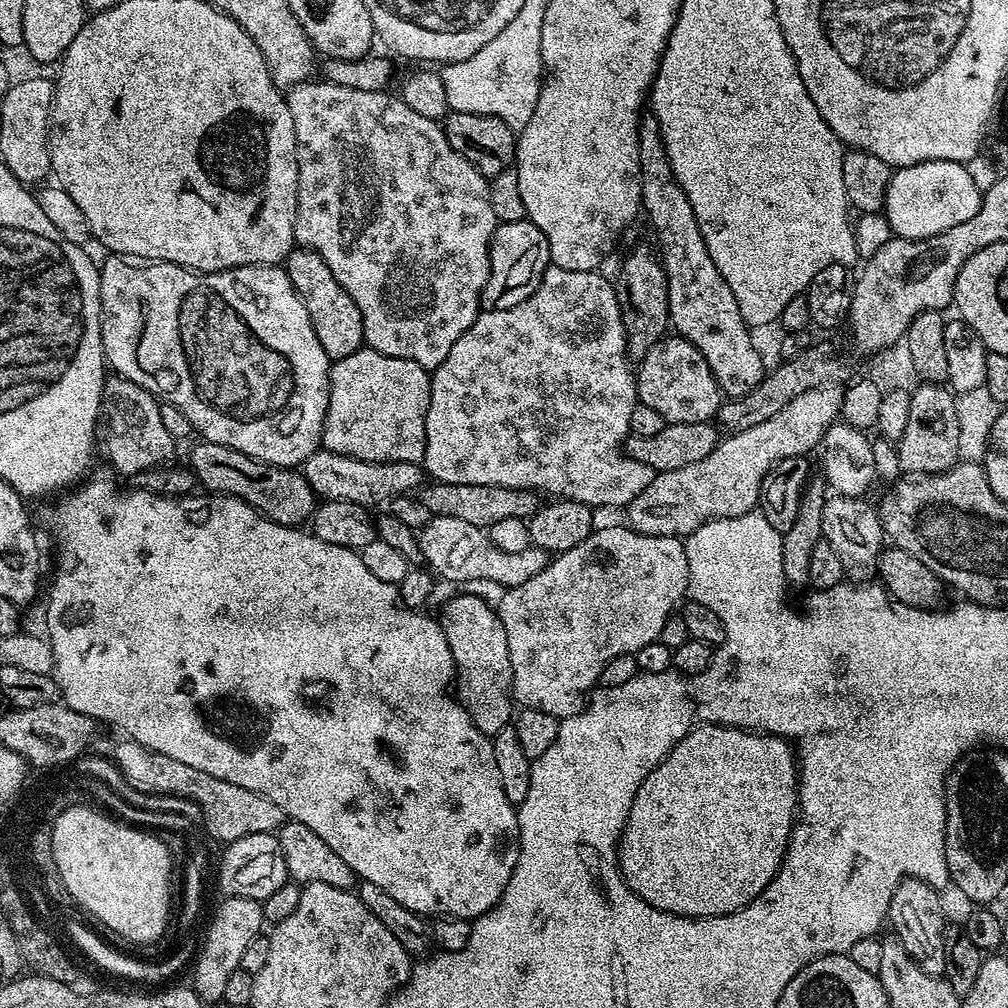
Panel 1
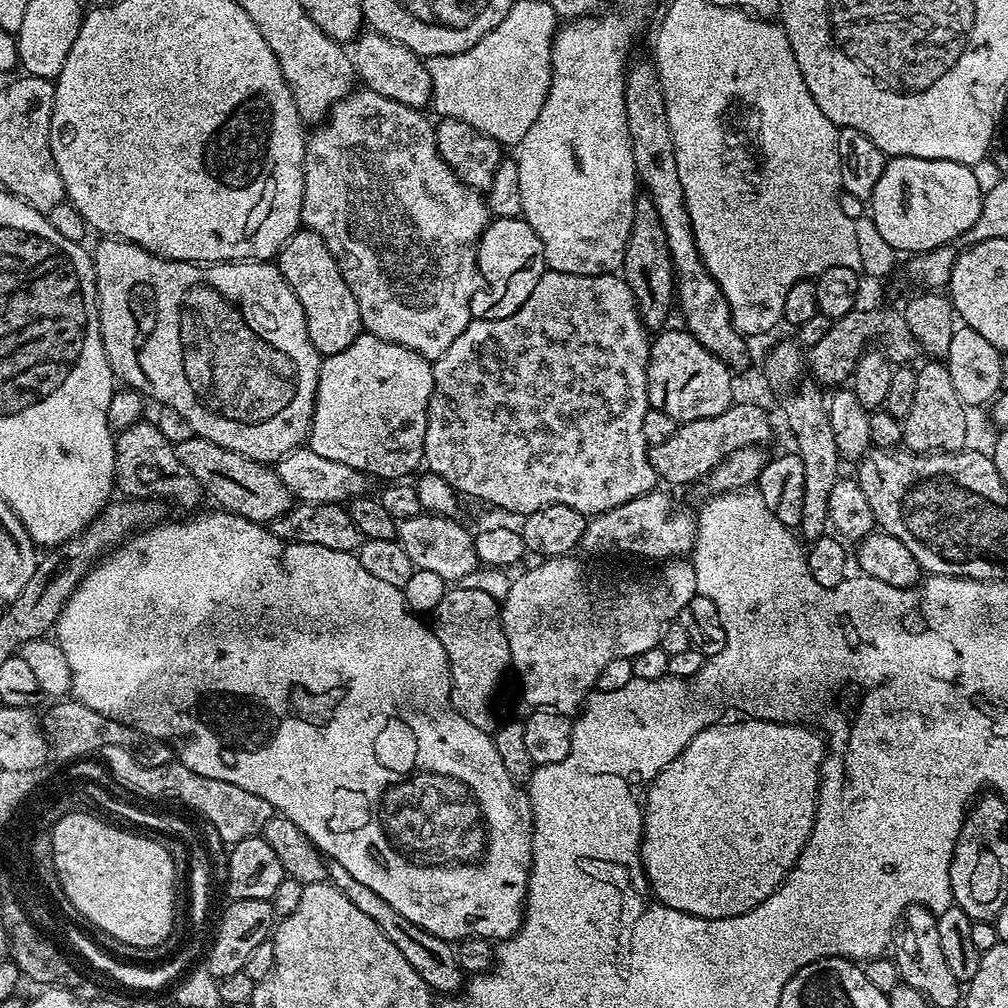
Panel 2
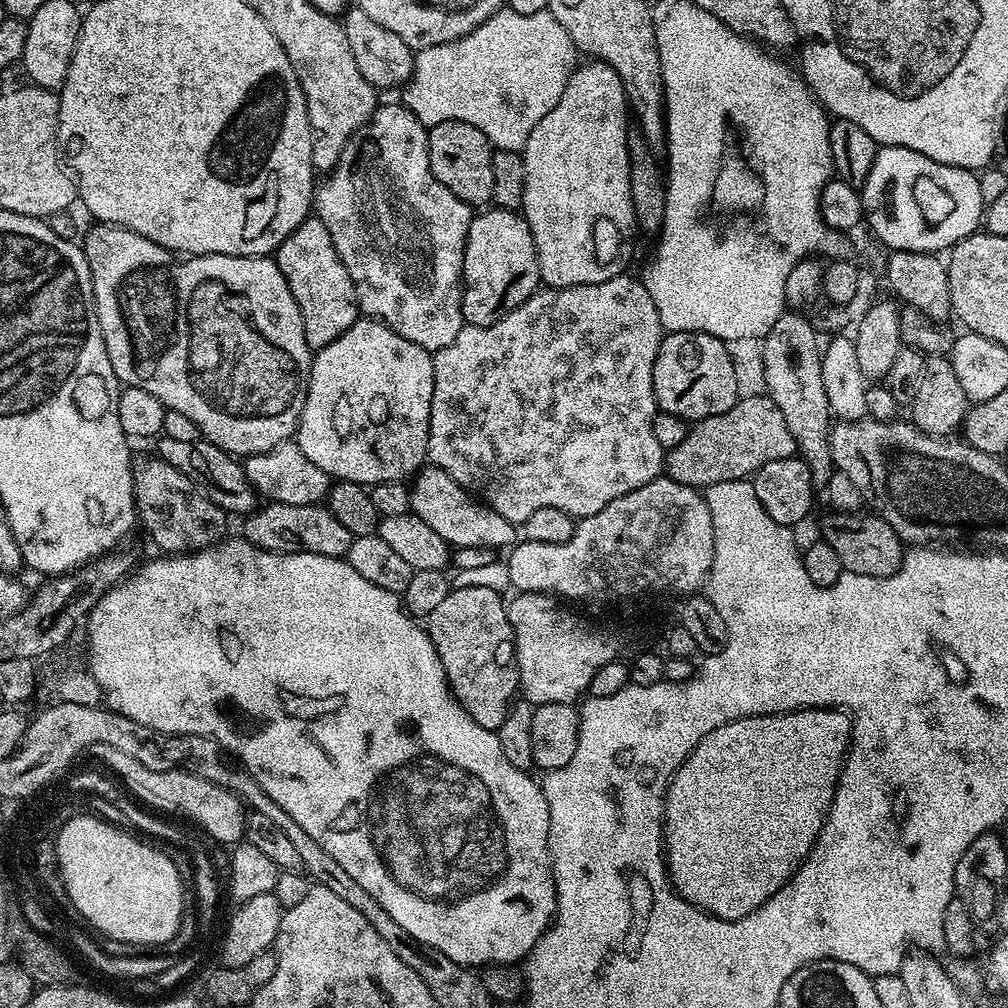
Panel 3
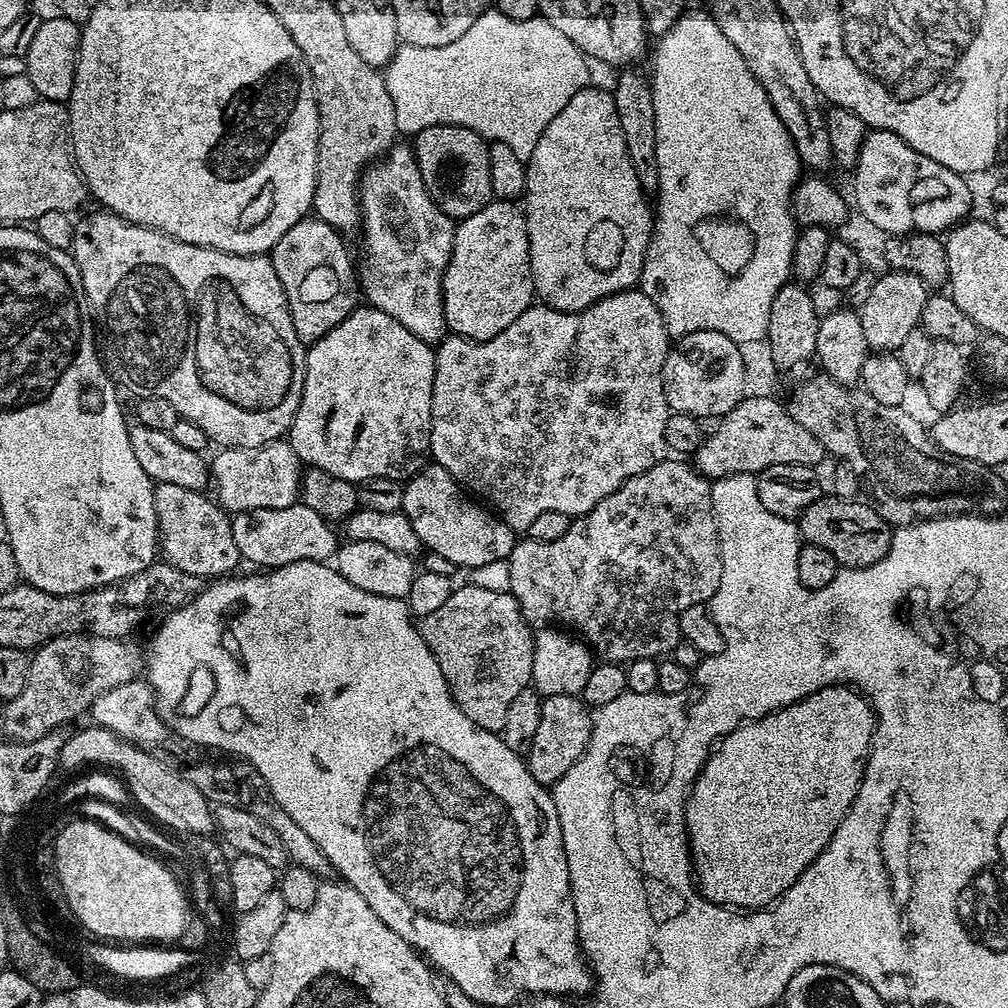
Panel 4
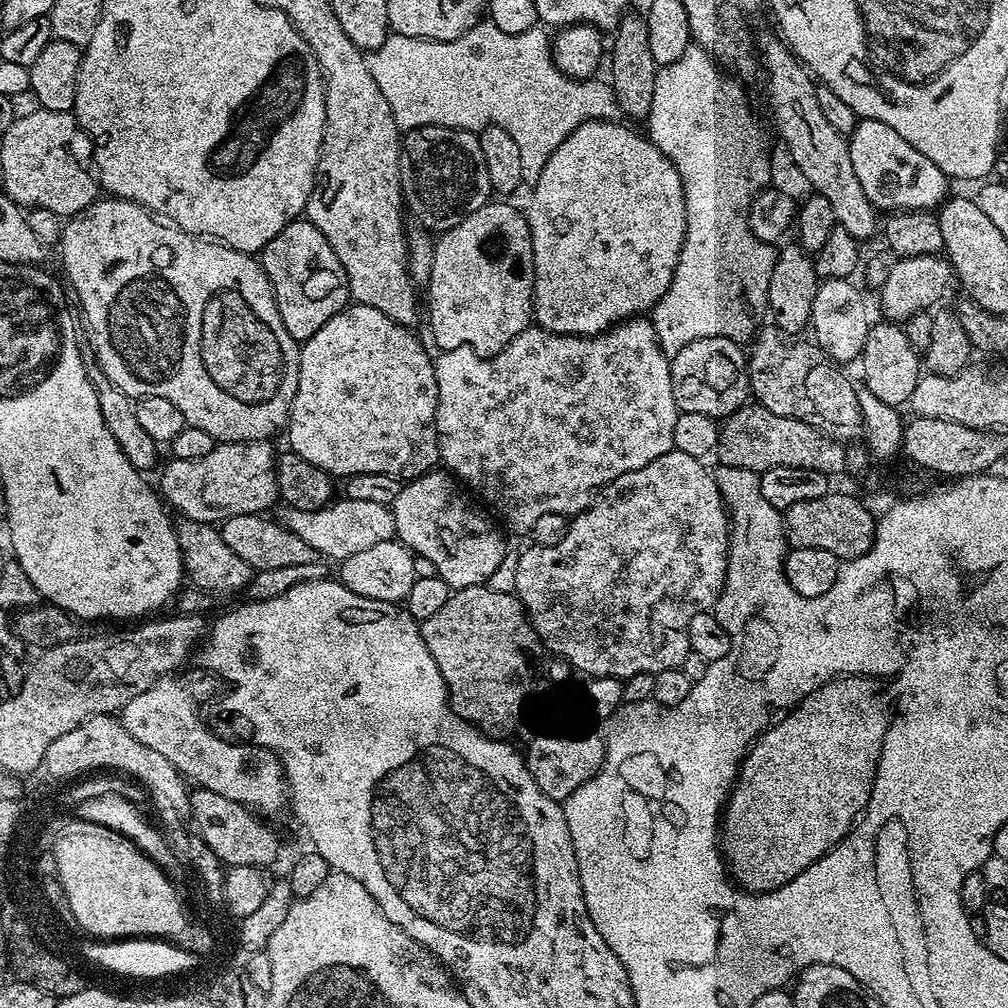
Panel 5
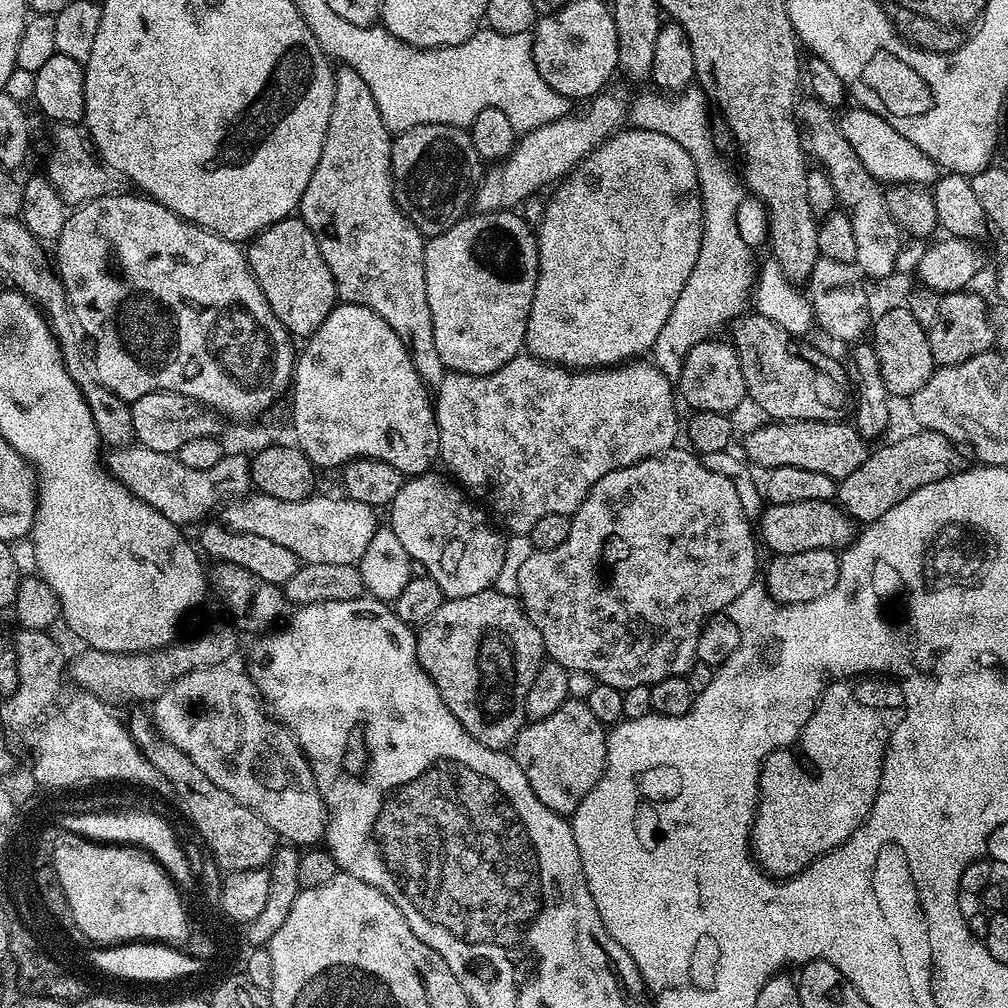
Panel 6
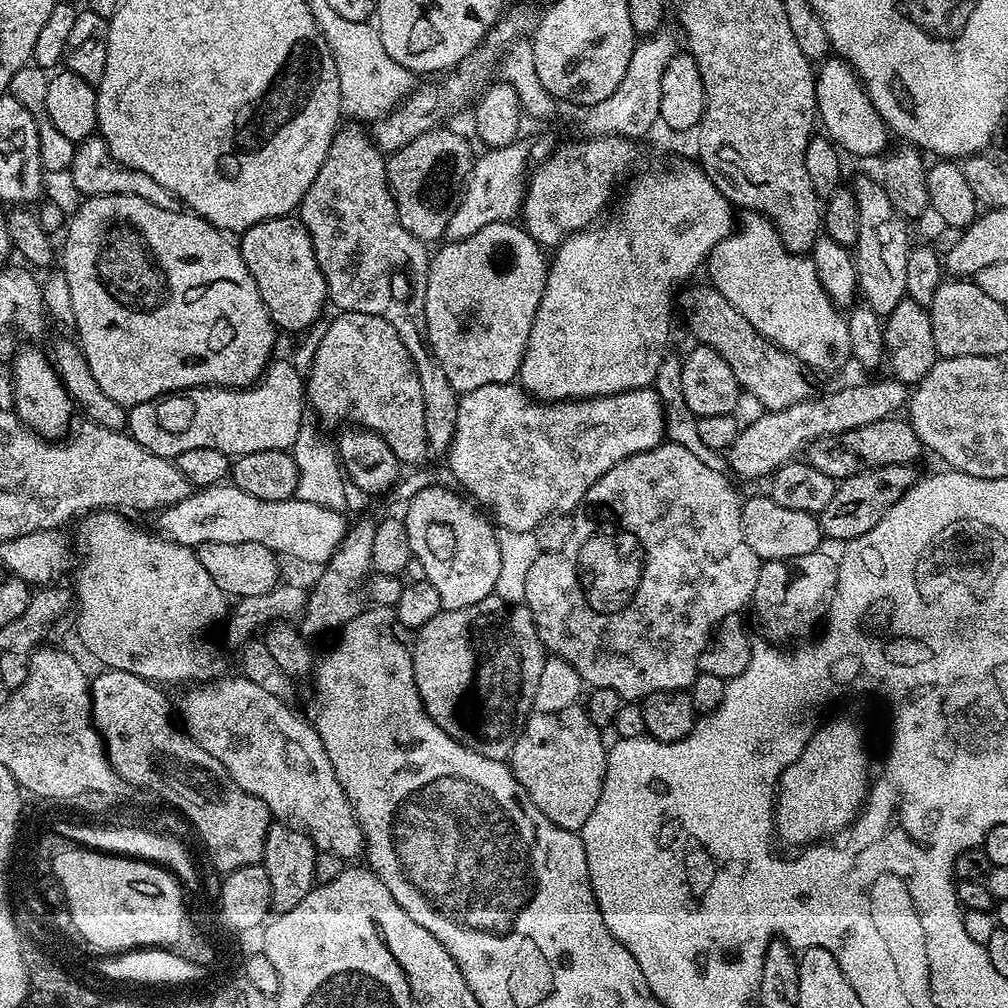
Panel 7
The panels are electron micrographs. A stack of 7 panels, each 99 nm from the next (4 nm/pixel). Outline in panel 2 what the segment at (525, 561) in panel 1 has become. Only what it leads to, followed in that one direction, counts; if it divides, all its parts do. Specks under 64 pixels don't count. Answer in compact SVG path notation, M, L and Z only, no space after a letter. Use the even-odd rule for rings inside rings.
M433 514L399 521L396 539L402 550L406 550L406 558L410 558L413 569L430 570L447 582L459 582L466 574L476 571L476 541L473 533L468 533L459 522L456 518Z

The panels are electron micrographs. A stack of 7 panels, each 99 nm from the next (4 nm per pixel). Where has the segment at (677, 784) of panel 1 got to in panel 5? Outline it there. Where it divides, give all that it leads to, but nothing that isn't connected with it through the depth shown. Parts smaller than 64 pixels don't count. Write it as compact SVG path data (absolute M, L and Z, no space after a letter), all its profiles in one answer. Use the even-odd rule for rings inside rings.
M837 676L835 680L825 680L812 691L806 698L802 698L795 708L787 714L781 715L780 720L764 729L755 740L752 747L740 763L740 771L736 774L736 783L732 785L732 791L728 794L728 802L722 812L722 855L726 861L726 867L735 883L746 892L773 892L775 888L786 886L802 870L806 870L818 858L822 858L835 844L840 843L849 832L852 831L858 817L868 806L868 799L874 786L876 767L880 761L882 742L888 733L888 726L894 715L894 700L884 693L883 679L874 676Z

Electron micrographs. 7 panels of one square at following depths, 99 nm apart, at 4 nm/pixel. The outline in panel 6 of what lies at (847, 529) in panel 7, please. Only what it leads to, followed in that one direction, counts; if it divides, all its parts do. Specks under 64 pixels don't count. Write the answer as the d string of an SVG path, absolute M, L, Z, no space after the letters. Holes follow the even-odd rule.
M916 430L913 436L904 436L885 448L869 451L866 462L854 470L845 480L839 481L835 499L844 515L852 517L861 525L870 526L886 510L898 506L902 498L914 494L927 484L951 476L961 467L957 445L936 432ZM861 520L861 521L860 521Z

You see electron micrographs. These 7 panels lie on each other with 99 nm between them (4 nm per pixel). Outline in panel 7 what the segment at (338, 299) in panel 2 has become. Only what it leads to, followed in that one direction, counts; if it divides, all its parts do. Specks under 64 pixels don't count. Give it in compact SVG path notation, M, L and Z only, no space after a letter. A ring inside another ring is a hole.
M291 215L275 216L272 220L264 220L248 228L239 237L238 247L254 282L258 286L258 294L262 294L262 302L281 333L298 332L304 334L321 319L320 311L328 300L328 287L324 281L322 270L318 266L318 258L314 254L314 246L310 234L299 219Z

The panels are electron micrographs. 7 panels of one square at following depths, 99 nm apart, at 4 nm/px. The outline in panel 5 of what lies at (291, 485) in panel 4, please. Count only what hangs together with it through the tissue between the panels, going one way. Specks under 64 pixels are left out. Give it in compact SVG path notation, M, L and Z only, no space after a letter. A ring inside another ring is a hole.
M243 440L242 442L217 443L210 454L193 460L169 459L164 469L161 467L160 484L158 492L165 505L173 513L181 512L179 515L186 520L197 520L203 524L215 525L234 518L238 514L264 514L269 510L272 503L277 503L280 491L276 481L276 462L278 459L277 449L271 448L268 440Z

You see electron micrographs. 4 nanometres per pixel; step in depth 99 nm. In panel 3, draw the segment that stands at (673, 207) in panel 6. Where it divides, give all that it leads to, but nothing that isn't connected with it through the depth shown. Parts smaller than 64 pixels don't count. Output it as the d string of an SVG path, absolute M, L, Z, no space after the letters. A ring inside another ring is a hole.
M593 59L584 62L572 73L570 82L566 82L566 90L562 90L562 98L558 98L558 106L530 130L526 138L526 146L522 150L524 165L526 166L526 190L524 191L524 207L522 215L530 226L530 234L534 238L536 257L540 267L540 279L549 288L569 288L570 286L586 286L594 282L606 282L615 276L625 275L628 263L632 260L632 239L638 236L634 202L630 198L630 166L628 165L628 133L630 131L630 109L628 95L624 93L622 82L618 74L609 64Z

